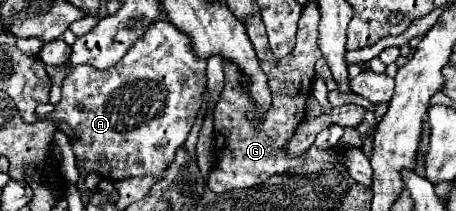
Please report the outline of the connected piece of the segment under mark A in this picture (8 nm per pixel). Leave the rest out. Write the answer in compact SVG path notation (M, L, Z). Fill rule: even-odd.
M155 21L151 23L149 31L145 31L143 39L139 39L139 43L127 51L115 69L101 73L89 65L71 67L61 85L61 101L55 105L55 111L49 117L63 119L77 133L73 153L85 173L97 171L109 181L159 173L163 167L167 167L167 163L173 161L175 151L185 143L197 119L207 83L205 65L207 63L201 59L195 59L191 41L185 33L177 31L167 21Z

